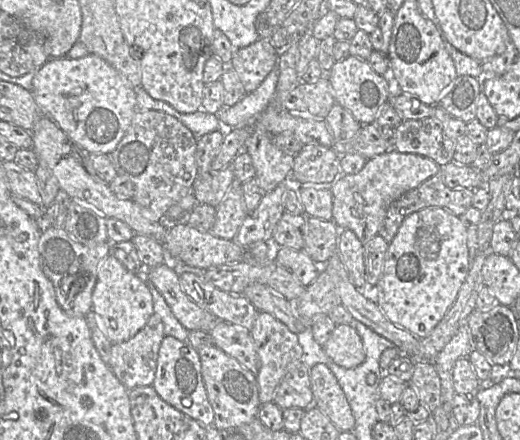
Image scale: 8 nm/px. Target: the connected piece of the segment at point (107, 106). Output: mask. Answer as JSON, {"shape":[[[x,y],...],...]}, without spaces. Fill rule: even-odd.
{"shape":[[[93,53],[77,59],[51,58],[35,72],[31,93],[43,114],[54,120],[86,153],[110,154],[138,111],[132,85]]]}

